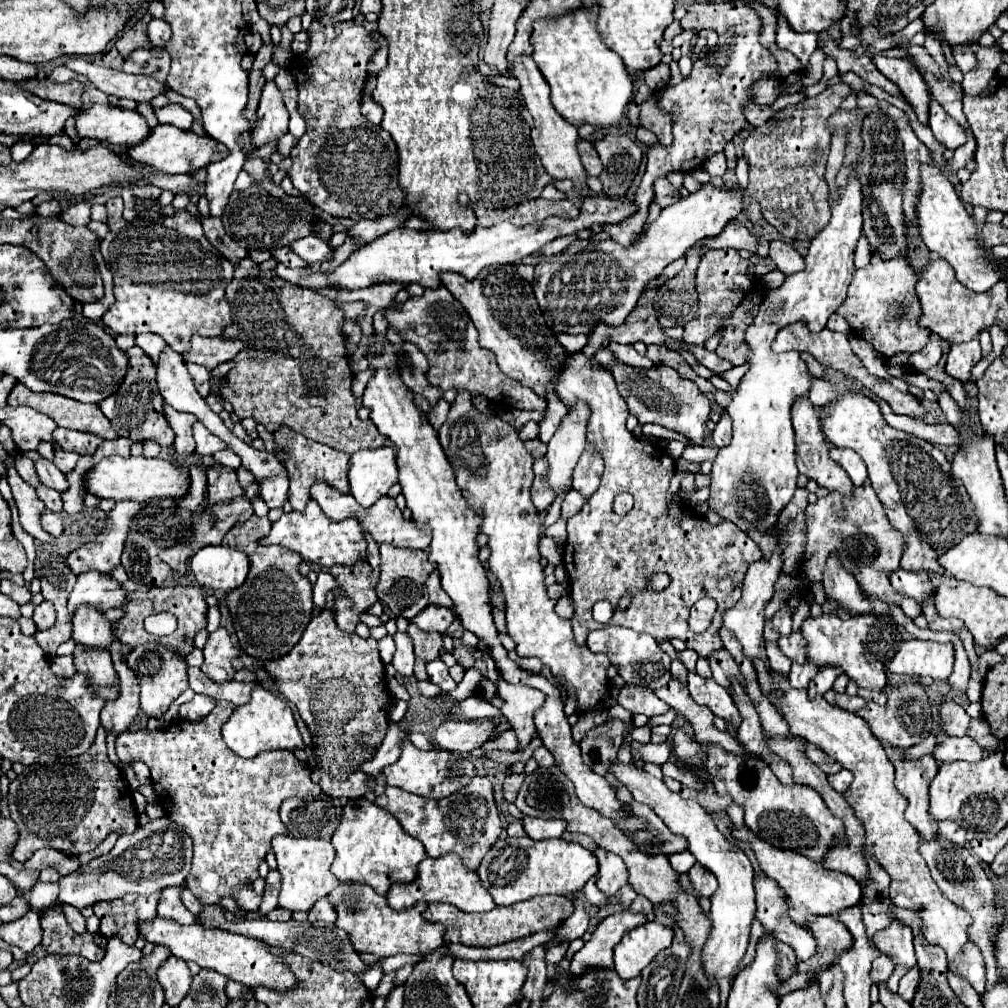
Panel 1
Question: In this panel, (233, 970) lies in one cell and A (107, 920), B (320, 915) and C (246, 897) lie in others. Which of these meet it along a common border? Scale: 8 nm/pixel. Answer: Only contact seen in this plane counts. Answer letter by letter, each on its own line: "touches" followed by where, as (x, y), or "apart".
A: touches (144, 920)
B: apart
C: apart

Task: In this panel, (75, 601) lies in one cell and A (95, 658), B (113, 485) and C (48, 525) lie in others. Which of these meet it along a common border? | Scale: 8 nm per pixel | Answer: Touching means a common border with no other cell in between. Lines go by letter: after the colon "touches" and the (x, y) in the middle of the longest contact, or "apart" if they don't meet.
A: apart
B: apart
C: apart

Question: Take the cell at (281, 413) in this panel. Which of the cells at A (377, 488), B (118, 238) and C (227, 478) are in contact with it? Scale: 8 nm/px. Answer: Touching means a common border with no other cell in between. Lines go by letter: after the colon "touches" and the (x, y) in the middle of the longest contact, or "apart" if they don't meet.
A: touches (369, 448)
B: touches (229, 325)
C: apart

